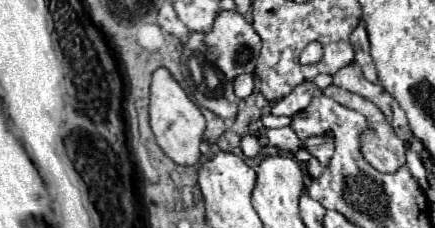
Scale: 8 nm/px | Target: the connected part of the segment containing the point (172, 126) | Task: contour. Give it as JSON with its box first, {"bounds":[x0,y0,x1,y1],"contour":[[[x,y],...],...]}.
{"bounds":[149,68,205,166],"contour":[[[165,68],[155,70],[153,82],[151,82],[151,104],[149,104],[149,116],[151,116],[151,130],[157,138],[157,144],[161,150],[177,164],[181,166],[195,166],[201,160],[201,142],[205,136],[205,118],[201,110],[189,100],[185,90],[171,78],[171,74]]]}

